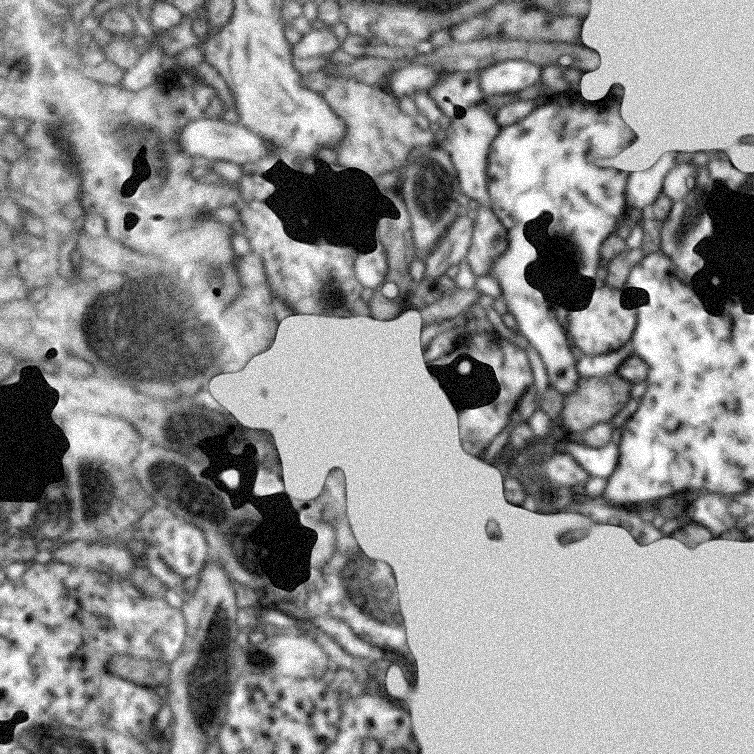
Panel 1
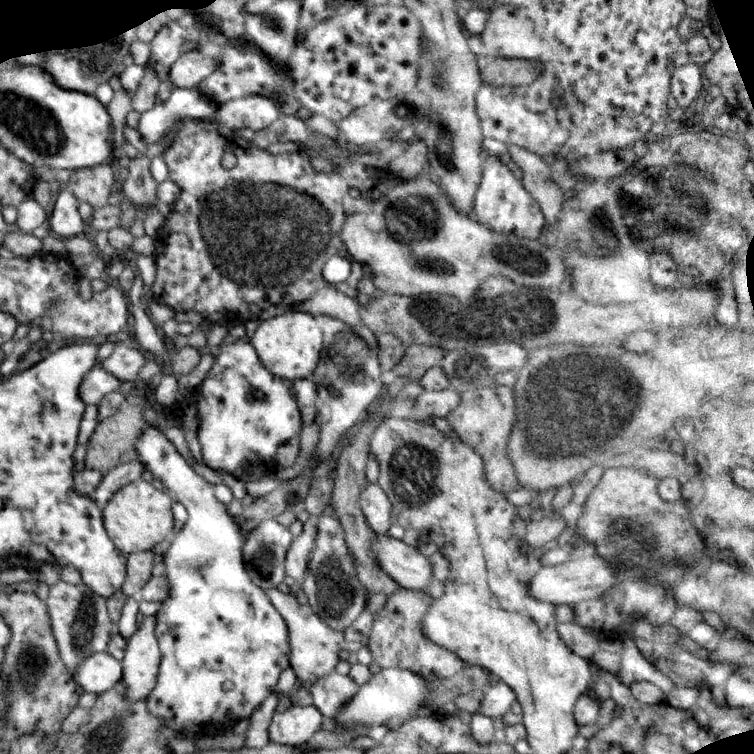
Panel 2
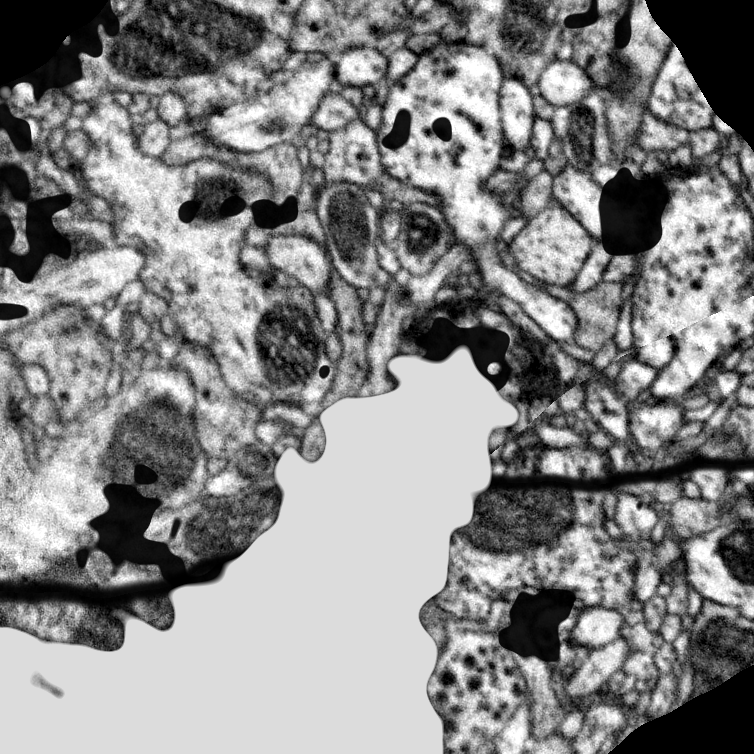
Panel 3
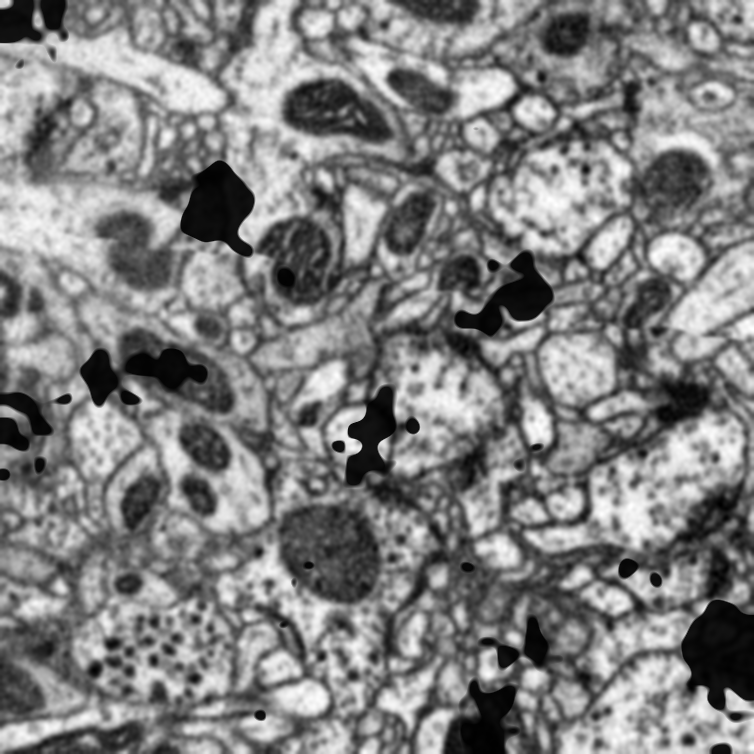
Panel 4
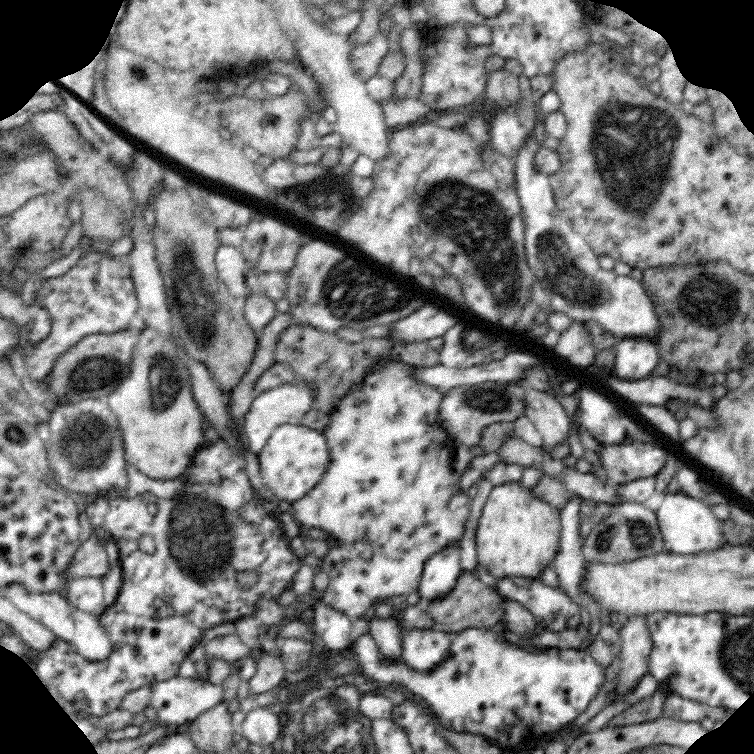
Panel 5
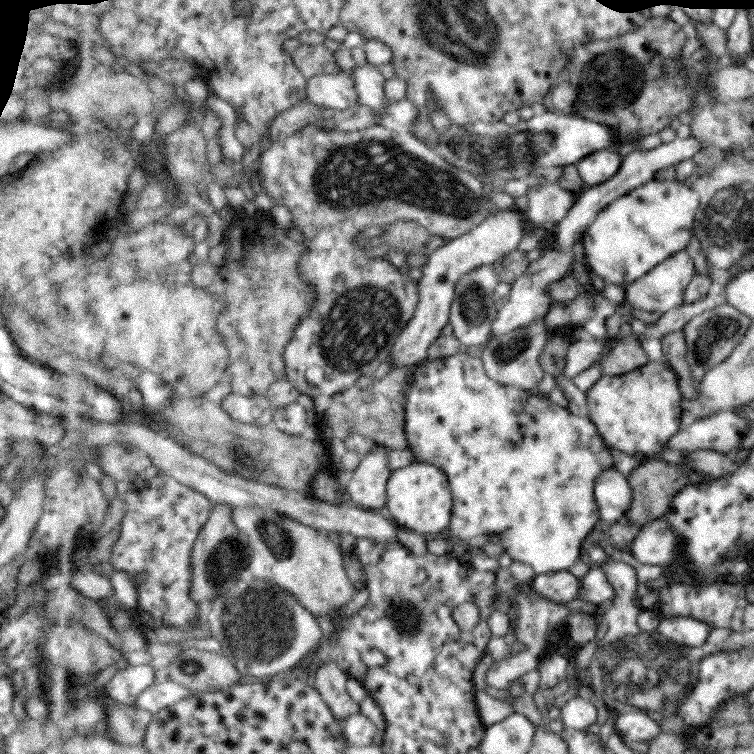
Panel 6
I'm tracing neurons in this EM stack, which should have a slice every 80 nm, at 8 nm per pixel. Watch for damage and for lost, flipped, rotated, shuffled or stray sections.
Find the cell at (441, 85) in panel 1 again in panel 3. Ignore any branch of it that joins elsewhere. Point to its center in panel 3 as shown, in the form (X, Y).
(337, 111)

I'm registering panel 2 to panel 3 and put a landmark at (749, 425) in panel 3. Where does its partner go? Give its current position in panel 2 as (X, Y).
(11, 296)

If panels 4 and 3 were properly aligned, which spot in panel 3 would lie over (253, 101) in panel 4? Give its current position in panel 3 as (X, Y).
(154, 244)

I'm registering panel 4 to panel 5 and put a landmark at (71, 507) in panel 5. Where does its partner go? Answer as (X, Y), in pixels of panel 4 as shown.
(210, 605)

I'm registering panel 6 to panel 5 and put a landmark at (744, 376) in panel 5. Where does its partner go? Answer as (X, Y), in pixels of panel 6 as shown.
(686, 106)

